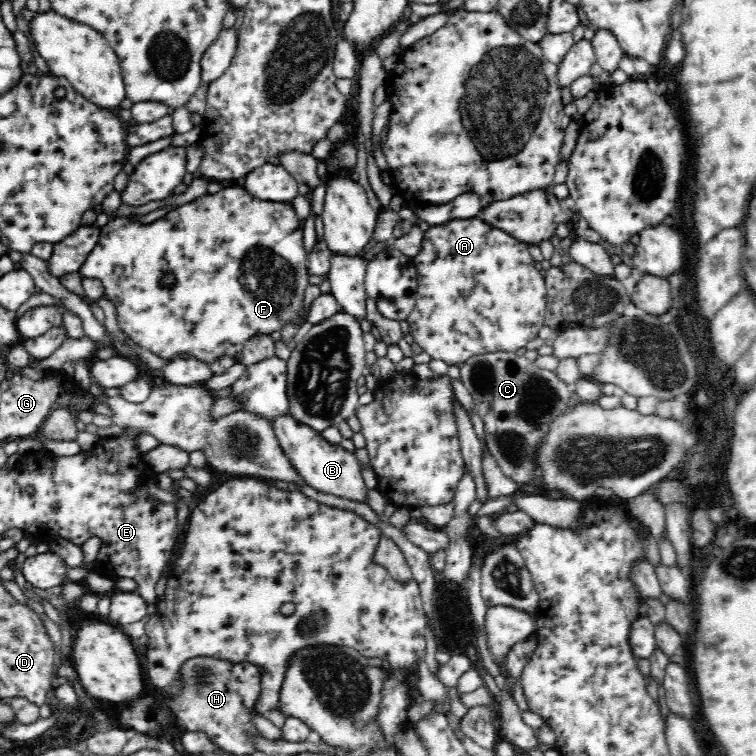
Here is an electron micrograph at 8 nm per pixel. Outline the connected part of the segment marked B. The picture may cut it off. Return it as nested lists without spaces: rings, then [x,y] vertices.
[[[288,410],[281,411],[280,414],[269,415],[268,420],[285,456],[307,480],[310,487],[358,502],[364,500],[367,487],[362,477],[362,466],[354,452],[350,452],[336,443],[328,442],[322,431],[300,422]]]

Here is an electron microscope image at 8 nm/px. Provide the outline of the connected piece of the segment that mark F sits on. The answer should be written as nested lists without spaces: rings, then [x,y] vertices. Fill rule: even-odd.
[[[241,185],[224,186],[217,193],[206,194],[184,206],[168,211],[164,216],[155,220],[149,225],[138,224],[133,217],[116,217],[111,219],[101,228],[99,241],[92,249],[86,262],[83,262],[83,268],[79,271],[86,278],[98,278],[105,288],[105,298],[115,304],[117,308],[117,321],[124,334],[131,338],[136,344],[150,350],[162,360],[172,360],[177,354],[192,354],[195,358],[212,363],[220,355],[230,355],[234,357],[241,352],[244,340],[250,334],[256,332],[274,332],[278,333],[282,322],[288,322],[294,318],[301,308],[301,299],[304,290],[308,284],[307,253],[304,251],[302,243],[303,223],[296,216],[292,203],[277,203],[272,201],[260,200],[253,197]],[[164,272],[173,272],[177,278],[177,283],[172,290],[161,290],[158,284],[158,278]]]

